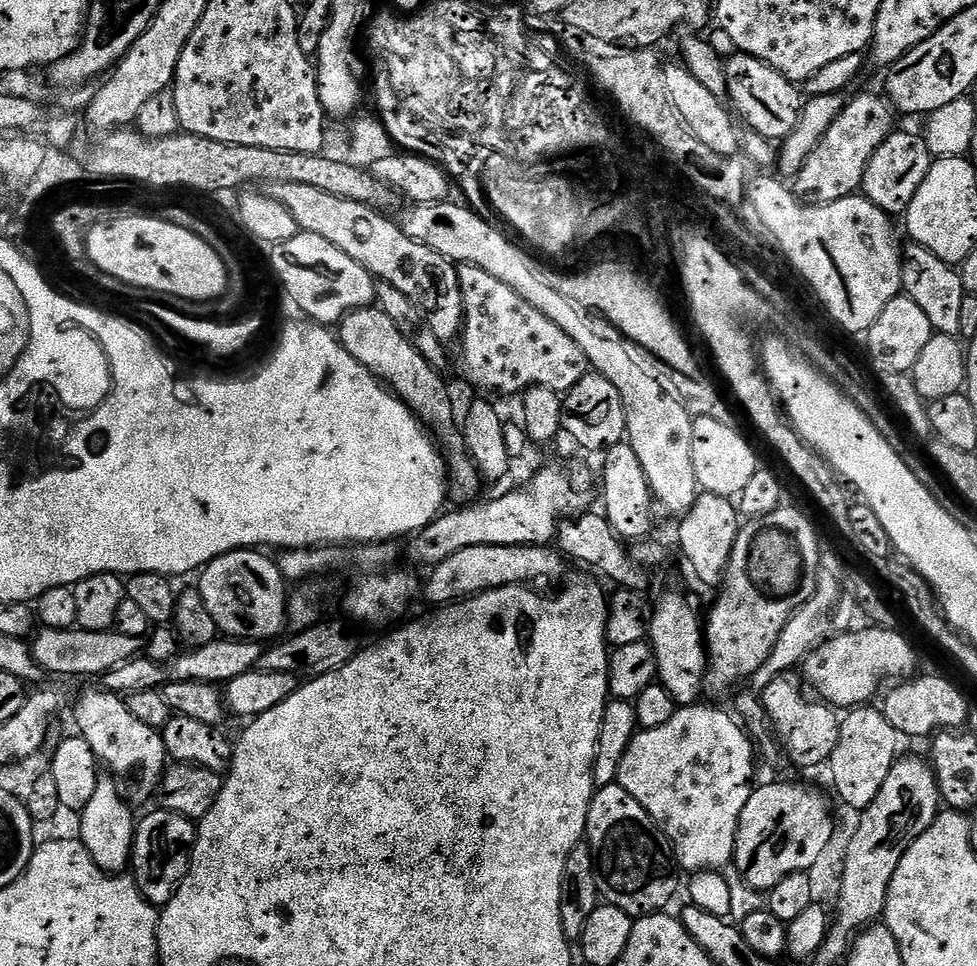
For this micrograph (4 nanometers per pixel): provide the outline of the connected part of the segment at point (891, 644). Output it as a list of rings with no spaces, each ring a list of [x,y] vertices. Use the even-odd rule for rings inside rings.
[[[865,627],[861,632],[849,630],[841,636],[825,640],[802,663],[802,676],[807,687],[825,704],[831,704],[837,710],[867,705],[871,701],[868,699],[885,687],[884,680],[896,682],[911,677],[917,671],[916,652],[908,645],[906,637],[899,636],[899,631]]]

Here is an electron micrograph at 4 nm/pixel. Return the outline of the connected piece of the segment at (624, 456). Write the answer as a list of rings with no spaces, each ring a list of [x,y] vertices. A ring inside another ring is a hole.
[[[627,442],[610,446],[603,453],[604,469],[598,472],[598,480],[604,483],[604,508],[602,515],[608,519],[614,534],[625,542],[646,541],[653,535],[652,508],[654,501],[652,491],[646,482],[646,470],[642,470],[642,462],[638,462],[638,454]]]

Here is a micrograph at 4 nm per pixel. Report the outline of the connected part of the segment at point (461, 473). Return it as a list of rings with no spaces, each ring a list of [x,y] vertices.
[[[376,307],[359,308],[342,317],[338,325],[340,345],[381,384],[395,392],[442,445],[446,453],[446,475],[451,495],[474,495],[482,487],[482,481],[464,449],[464,437],[458,427],[458,416],[452,413],[452,400],[448,397],[448,388],[444,385],[443,378],[432,369],[431,362],[404,337],[403,330],[382,309]]]

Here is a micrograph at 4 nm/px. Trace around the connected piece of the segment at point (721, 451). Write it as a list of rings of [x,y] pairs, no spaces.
[[[707,414],[697,415],[693,419],[690,459],[694,462],[694,478],[701,493],[725,498],[739,497],[758,469],[755,450],[737,428],[722,425]]]

